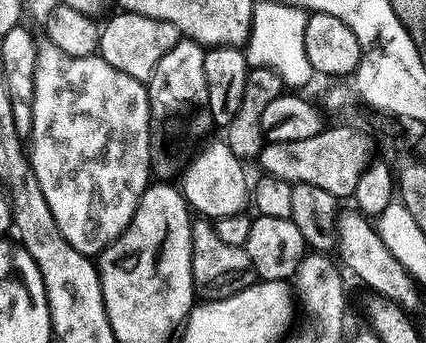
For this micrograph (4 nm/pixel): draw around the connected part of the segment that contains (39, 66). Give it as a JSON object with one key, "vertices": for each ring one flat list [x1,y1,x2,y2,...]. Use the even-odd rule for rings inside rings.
{"vertices":[[59,53,57,57,58,62,54,58,43,57,36,64,32,120,28,131,30,169,68,244,82,254,97,256,124,232,151,181,150,101,143,83,112,68,112,64,100,56,73,58]]}

